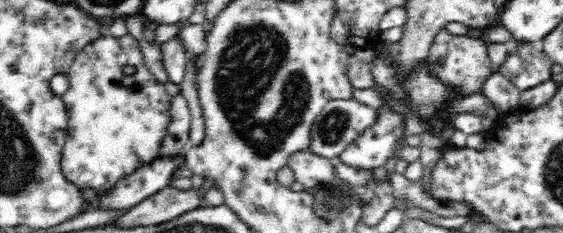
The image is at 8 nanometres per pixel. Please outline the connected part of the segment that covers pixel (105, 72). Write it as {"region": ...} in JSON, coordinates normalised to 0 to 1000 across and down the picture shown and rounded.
{"region":[[[229,142],[217,159],[181,150],[149,193],[121,292],[121,386],[110,403],[121,485],[121,549],[108,670],[108,734],[115,768],[146,815],[163,815],[171,841],[188,841],[224,755],[231,755],[256,700],[282,670],[297,579],[304,412],[263,305],[245,176]]]}

